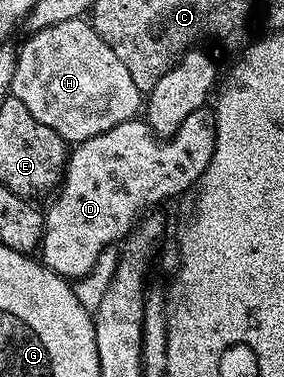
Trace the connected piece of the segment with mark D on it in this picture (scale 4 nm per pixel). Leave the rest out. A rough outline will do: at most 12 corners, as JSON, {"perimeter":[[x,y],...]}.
{"perimeter":[[217,116],[76,144],[40,262],[76,281],[211,165]]}

